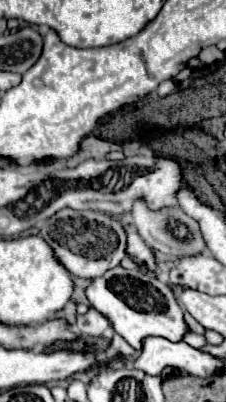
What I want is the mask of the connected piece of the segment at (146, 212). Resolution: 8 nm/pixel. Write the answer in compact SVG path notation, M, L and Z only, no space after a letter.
M136 199L132 205L132 219L140 237L160 253L172 257L184 257L184 255L198 255L206 251L202 233L198 233L198 223L186 217L186 213L182 213L178 207L162 207L158 211L152 211L144 199Z

